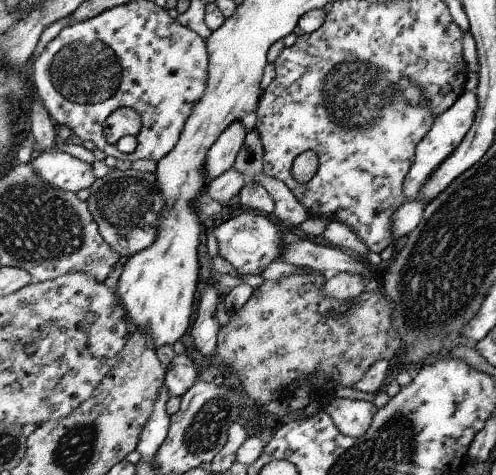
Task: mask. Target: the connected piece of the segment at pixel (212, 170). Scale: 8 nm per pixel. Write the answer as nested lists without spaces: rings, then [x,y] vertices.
[[[234,121],[212,143],[205,164],[205,176],[208,180],[215,179],[233,166],[246,135],[242,121]]]

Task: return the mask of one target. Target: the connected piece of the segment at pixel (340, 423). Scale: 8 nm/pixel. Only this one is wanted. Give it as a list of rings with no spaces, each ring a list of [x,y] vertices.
[[[334,397],[325,411],[343,435],[358,438],[367,433],[378,409],[369,401]]]

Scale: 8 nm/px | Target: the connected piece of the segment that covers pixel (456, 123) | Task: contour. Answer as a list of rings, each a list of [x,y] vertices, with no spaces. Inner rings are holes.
[[[465,90],[448,110],[445,110],[441,115],[435,118],[428,134],[417,144],[415,148],[415,159],[404,177],[403,191],[404,196],[407,197],[408,200],[416,201],[419,198],[420,189],[426,182],[426,179],[429,179],[432,172],[457,149],[464,135],[470,130],[478,109],[479,102],[475,91]]]

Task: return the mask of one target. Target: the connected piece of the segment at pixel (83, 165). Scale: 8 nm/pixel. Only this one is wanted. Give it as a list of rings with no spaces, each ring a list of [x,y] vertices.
[[[42,151],[31,165],[45,183],[73,193],[90,188],[97,179],[93,165],[63,151]]]

